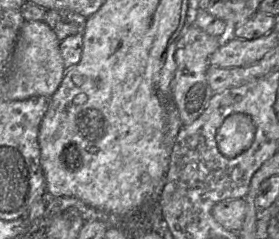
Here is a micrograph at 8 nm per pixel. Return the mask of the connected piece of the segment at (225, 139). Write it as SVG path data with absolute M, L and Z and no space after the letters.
M233 113L225 118L216 133L219 151L228 158L233 158L247 150L255 136L255 126L250 116Z

